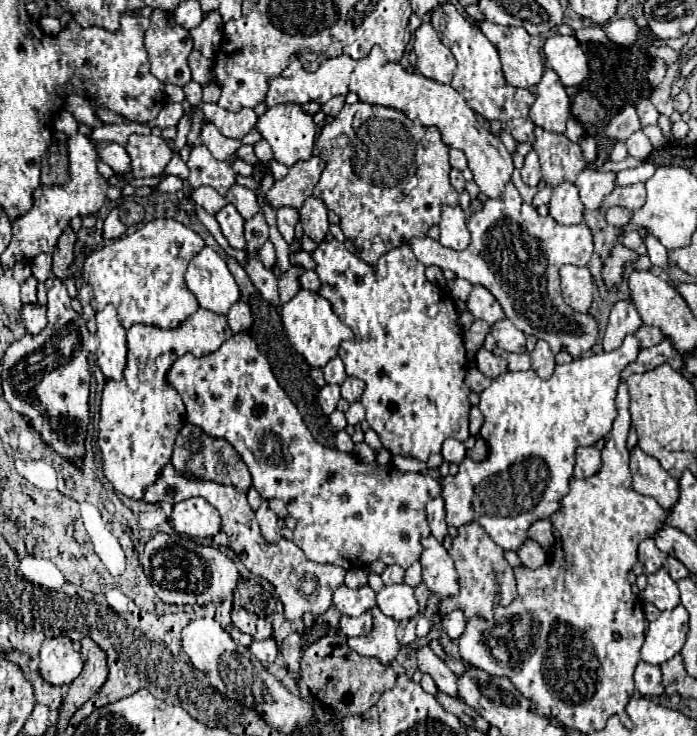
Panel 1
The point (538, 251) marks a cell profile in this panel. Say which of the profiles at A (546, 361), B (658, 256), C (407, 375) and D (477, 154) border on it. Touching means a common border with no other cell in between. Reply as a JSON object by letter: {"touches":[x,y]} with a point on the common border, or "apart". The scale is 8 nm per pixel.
{"A":{"touches":[548,344]},"B":"apart","C":{"touches":[416,256]},"D":{"touches":[503,192]}}

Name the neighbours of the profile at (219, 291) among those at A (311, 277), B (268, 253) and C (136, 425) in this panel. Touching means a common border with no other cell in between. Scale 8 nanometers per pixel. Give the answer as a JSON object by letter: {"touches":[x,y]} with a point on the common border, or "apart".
{"A":"apart","B":"apart","C":{"touches":[212,311]}}

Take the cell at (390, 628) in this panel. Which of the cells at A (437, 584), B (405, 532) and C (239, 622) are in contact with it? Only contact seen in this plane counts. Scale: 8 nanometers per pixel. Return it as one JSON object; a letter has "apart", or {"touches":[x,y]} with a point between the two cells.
{"A":"apart","B":"apart","C":"apart"}

